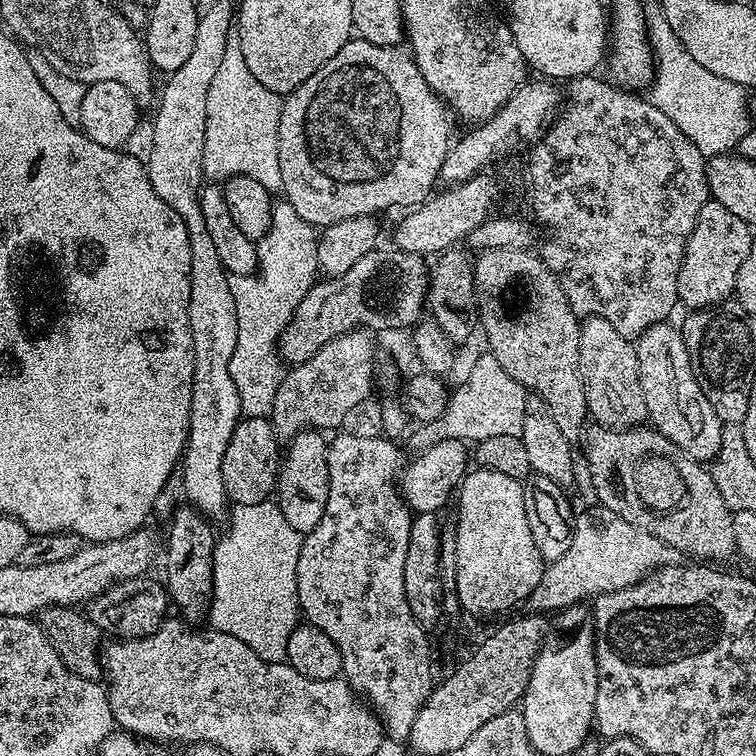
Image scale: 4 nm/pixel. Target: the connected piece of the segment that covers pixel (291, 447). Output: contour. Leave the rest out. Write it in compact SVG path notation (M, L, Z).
M313 430L298 434L287 445L282 456L280 465L280 476L276 479L276 490L274 493L275 503L280 505L282 514L294 530L307 534L322 522L322 514L326 514L326 498L330 498L330 470L328 469L328 440L319 431Z

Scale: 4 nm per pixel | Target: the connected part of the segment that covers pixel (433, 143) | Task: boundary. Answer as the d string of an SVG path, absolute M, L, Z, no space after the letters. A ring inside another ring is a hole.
M359 38L348 40L342 46L342 50L338 50L334 58L330 58L330 62L323 64L317 72L310 74L310 78L306 78L302 86L298 86L283 97L278 122L278 166L282 166L282 182L284 183L282 192L290 202L290 206L298 210L301 218L306 218L306 222L310 222L317 229L326 229L334 222L342 222L346 218L358 215L380 214L383 208L401 207L400 209L403 209L405 206L419 206L433 195L437 187L435 184L438 184L440 180L442 162L450 147L450 139L448 140L450 112L445 101L428 85L426 78L418 70L416 61L407 51L399 52L400 50L396 46L387 48Z

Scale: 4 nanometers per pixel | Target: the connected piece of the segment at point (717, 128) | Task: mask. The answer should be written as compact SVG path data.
M649 5L645 9L645 16L654 59L654 75L650 86L652 103L670 117L705 157L727 155L735 151L752 127L745 89L702 67L674 34L659 5Z

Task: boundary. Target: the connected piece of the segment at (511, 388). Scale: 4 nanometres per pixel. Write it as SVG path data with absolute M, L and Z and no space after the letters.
M483 354L476 360L472 373L464 380L460 389L451 393L448 408L444 416L435 422L436 436L446 439L460 439L467 442L479 442L486 438L495 438L501 434L520 436L526 422L526 402L529 393L490 354Z

